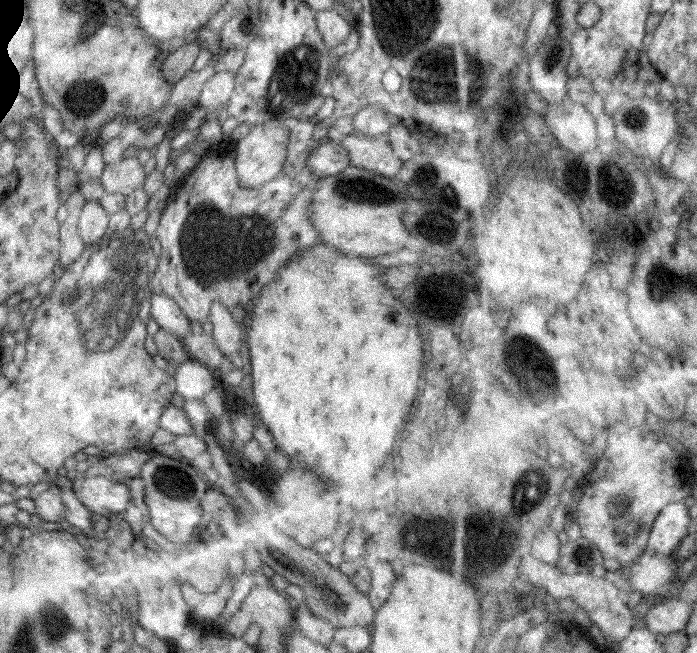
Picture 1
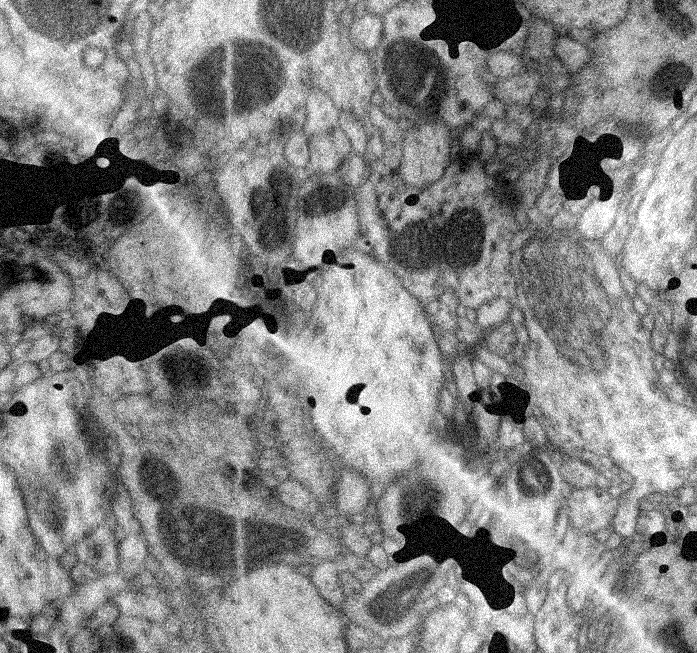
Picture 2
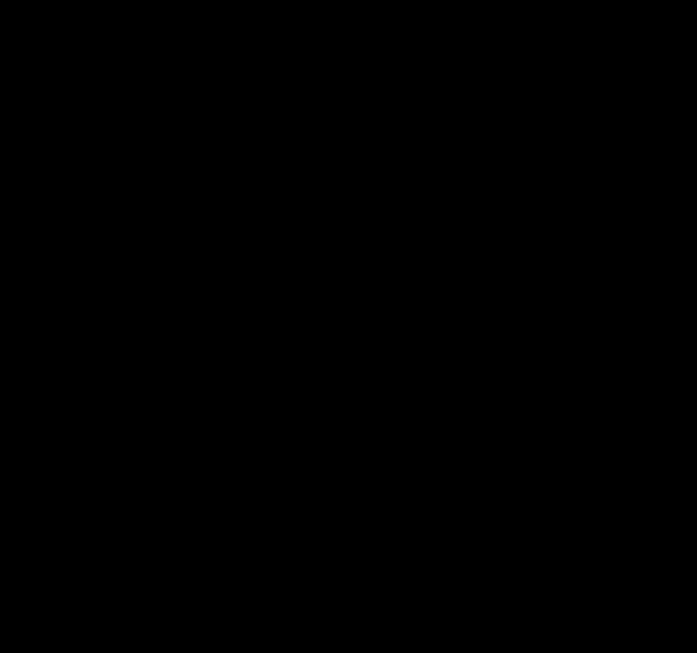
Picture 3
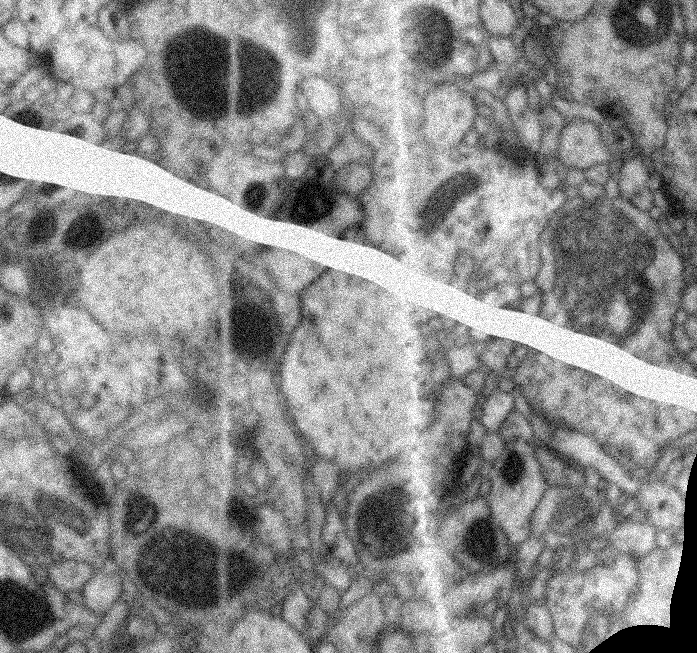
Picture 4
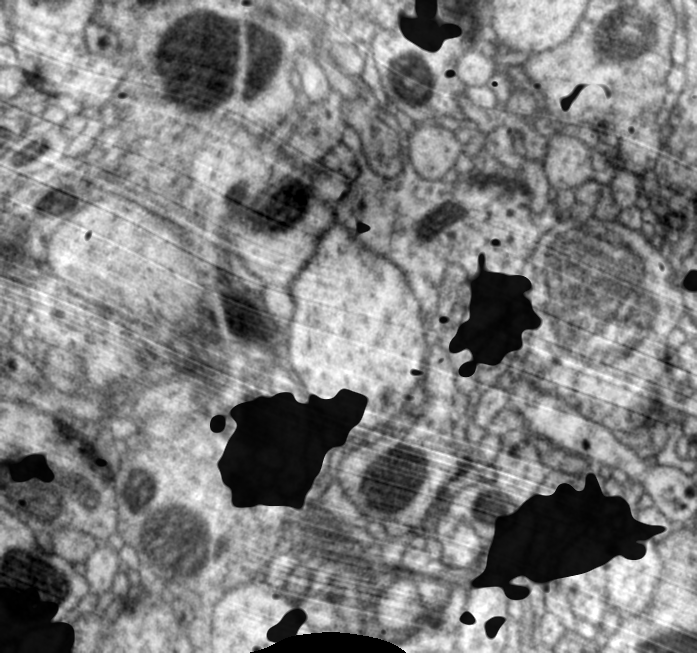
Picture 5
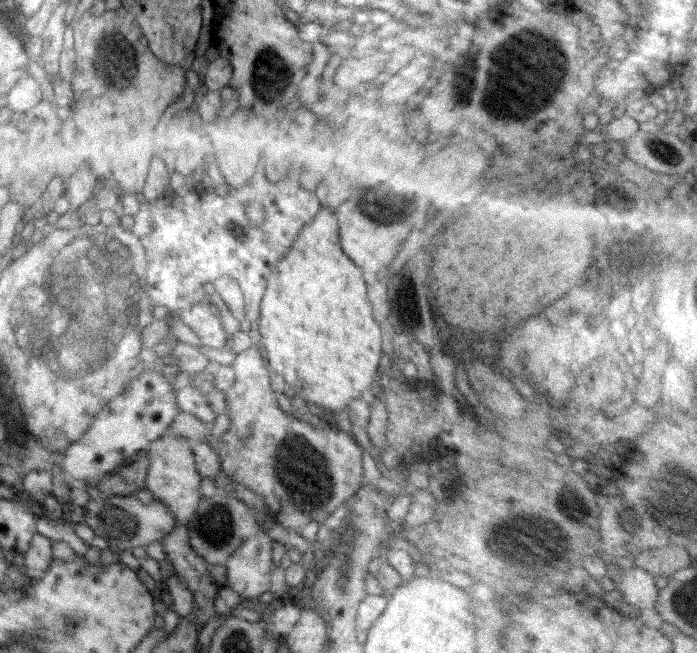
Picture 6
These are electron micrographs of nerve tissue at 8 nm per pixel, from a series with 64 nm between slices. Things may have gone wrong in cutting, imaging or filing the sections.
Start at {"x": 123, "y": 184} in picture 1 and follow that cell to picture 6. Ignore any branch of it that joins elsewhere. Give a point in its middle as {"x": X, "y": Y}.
{"x": 129, "y": 165}

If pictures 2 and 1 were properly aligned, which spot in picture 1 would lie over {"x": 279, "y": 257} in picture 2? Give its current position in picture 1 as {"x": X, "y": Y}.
{"x": 439, "y": 244}

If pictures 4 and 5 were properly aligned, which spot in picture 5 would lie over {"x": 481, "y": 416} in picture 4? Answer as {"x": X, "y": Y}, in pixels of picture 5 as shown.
{"x": 477, "y": 415}

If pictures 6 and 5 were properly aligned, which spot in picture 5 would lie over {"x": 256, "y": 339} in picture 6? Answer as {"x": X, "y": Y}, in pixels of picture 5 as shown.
{"x": 428, "y": 339}

